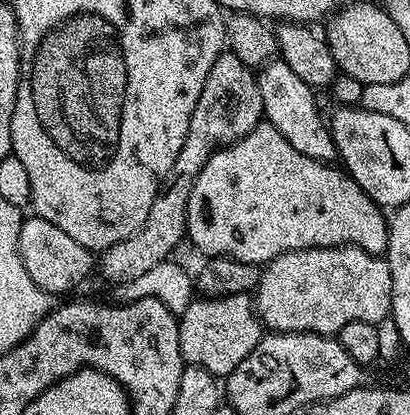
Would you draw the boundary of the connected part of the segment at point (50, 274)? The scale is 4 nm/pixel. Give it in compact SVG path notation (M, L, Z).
M36 217L22 218L17 240L19 241L19 257L23 261L23 269L27 269L27 277L31 277L31 281L35 281L35 285L39 285L39 289L43 289L51 296L60 297L64 291L75 290L88 277L89 270L92 267L94 270L94 252L79 245L79 241L74 241L69 234L63 233L63 229L51 225L51 221L43 221Z

